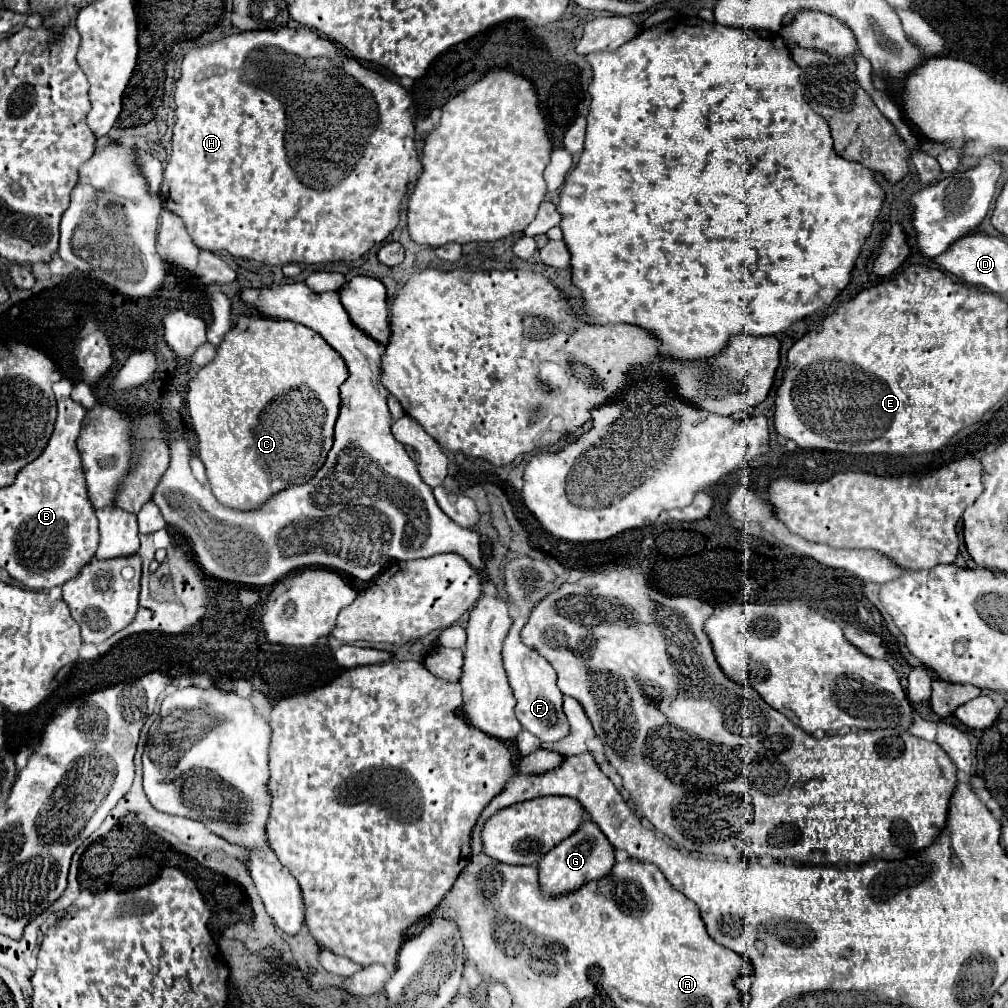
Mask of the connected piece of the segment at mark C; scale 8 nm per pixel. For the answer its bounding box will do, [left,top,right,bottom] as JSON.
[187,316,349,510]

